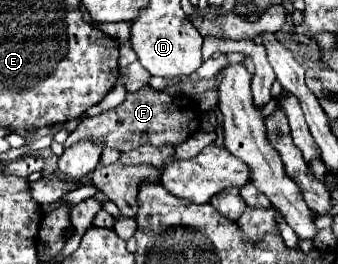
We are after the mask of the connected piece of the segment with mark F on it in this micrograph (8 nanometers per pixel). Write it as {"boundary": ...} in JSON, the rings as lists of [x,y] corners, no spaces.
{"boundary":[[[144,85],[140,91],[128,93],[122,105],[80,121],[80,125],[68,135],[64,147],[70,147],[80,139],[98,139],[98,137],[104,137],[106,147],[118,151],[130,151],[144,143],[154,147],[164,147],[164,145],[178,147],[182,141],[186,141],[200,129],[200,117],[202,117],[200,109],[196,107],[194,101],[180,103],[178,99],[166,97],[164,91],[156,91],[154,87]]]}

